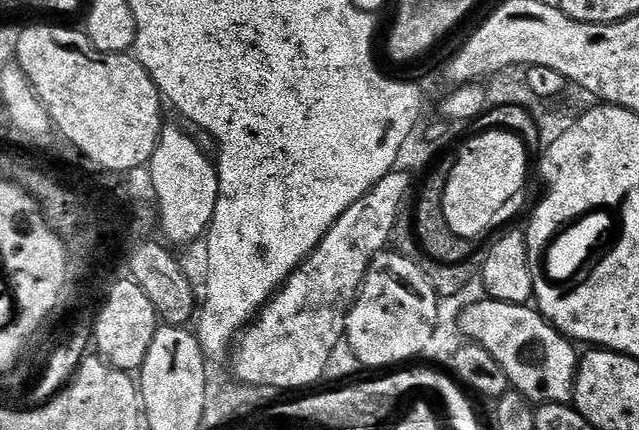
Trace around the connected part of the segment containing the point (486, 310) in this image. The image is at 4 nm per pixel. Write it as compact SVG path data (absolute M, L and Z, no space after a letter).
M484 301L471 303L461 314L461 330L469 337L466 339L491 352L491 356L499 360L499 368L507 372L510 387L530 403L572 403L579 361L578 347L548 322L535 316L532 305Z

